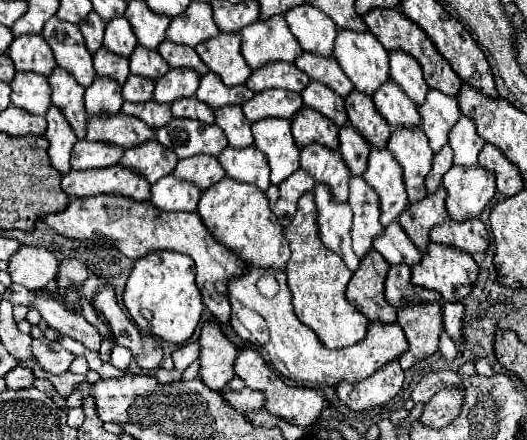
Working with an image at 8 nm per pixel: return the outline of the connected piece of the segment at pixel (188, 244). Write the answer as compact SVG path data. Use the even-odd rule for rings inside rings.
M102 194L102 198L72 198L66 210L48 214L44 222L66 238L108 238L116 242L116 248L130 260L138 260L156 250L188 254L196 262L196 284L200 288L202 302L218 322L230 326L228 282L246 274L248 266L246 262L238 260L238 256L234 256L228 248L218 244L212 234L208 234L208 228L202 224L196 212L164 212L158 210L152 202L130 202L130 198L110 198ZM208 282L214 282L216 292L208 290Z

